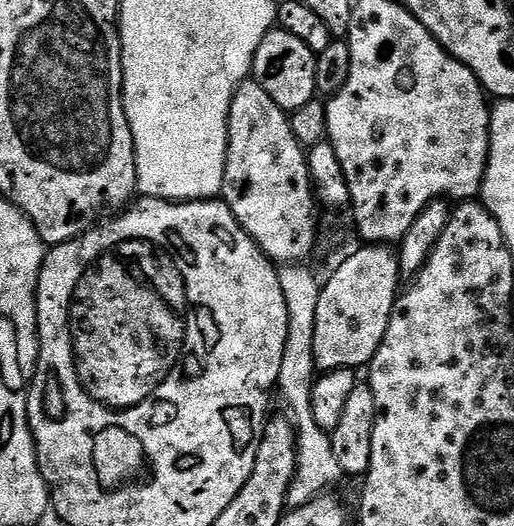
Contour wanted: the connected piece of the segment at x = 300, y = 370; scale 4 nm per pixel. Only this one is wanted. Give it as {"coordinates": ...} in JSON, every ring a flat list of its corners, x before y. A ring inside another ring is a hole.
{"coordinates":[[294,328,294,332,288,332,288,339,285,342,284,357,280,364,280,378,277,382,277,389,282,394,295,423,297,431,296,451,298,453,296,472,290,484,287,494,287,505,298,507,306,505,313,499,323,495,332,484,341,479,343,475,336,461,335,452,332,450,331,435,322,431,312,418,311,392,314,389,316,374,310,368,316,368,315,362,310,362,312,344,310,340,310,328]]}

